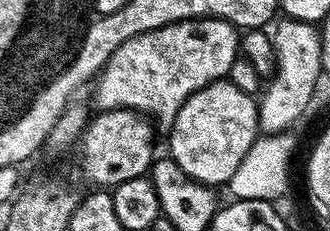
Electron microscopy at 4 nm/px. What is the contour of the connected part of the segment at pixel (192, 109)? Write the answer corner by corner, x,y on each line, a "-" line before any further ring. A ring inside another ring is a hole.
228,78
216,80
203,90
195,90
179,114
175,114
173,127
168,129
168,155
193,180
210,186
228,185
229,179
239,170
239,162
251,150
259,135
259,104
254,97
243,94

